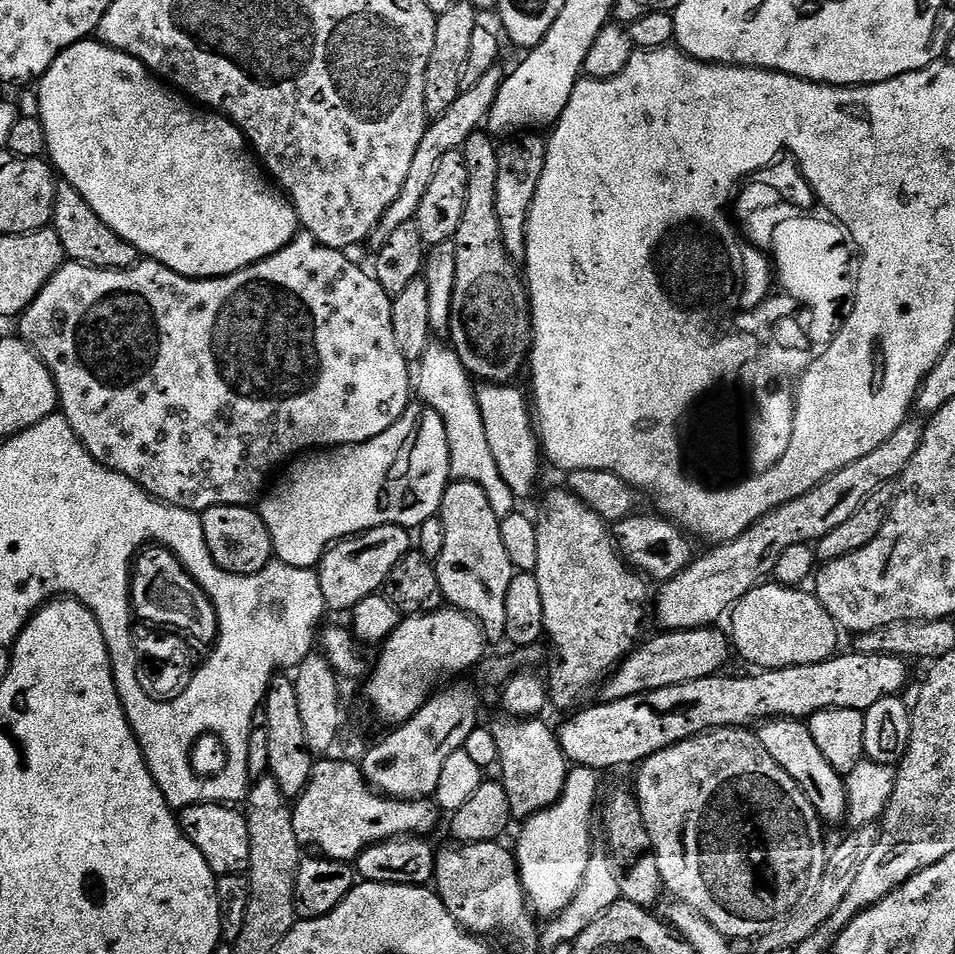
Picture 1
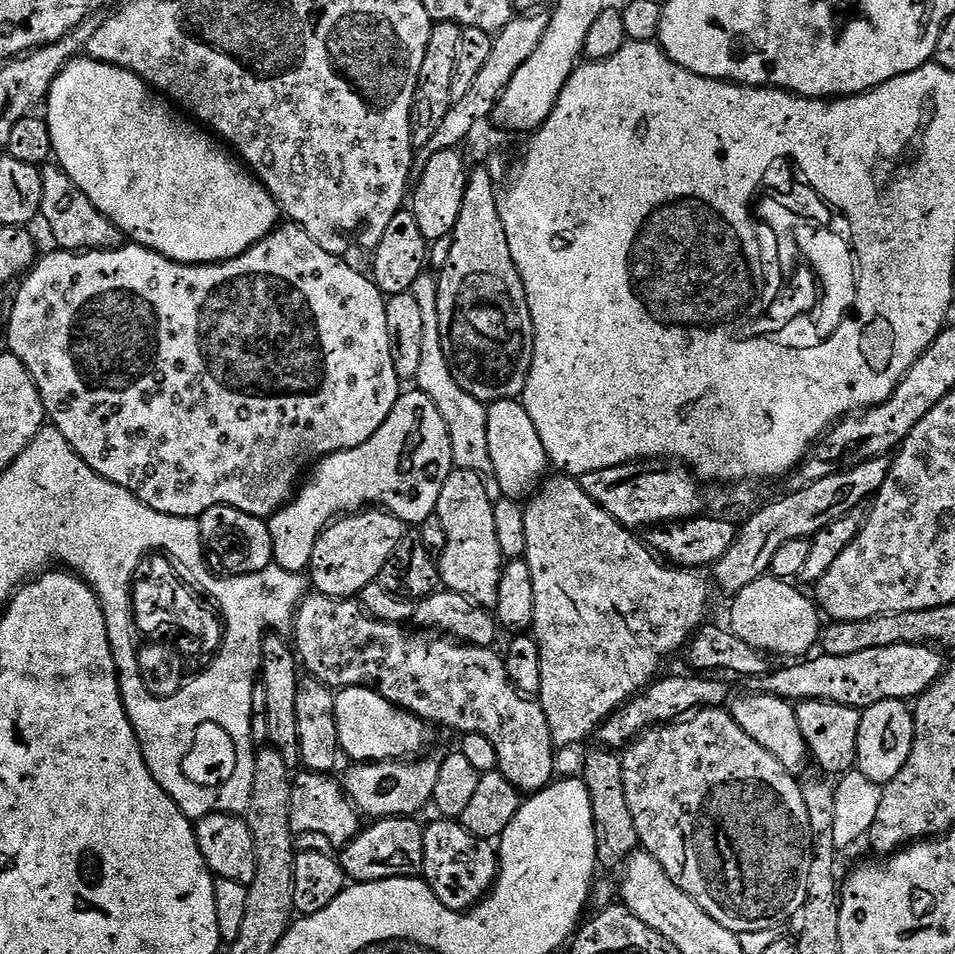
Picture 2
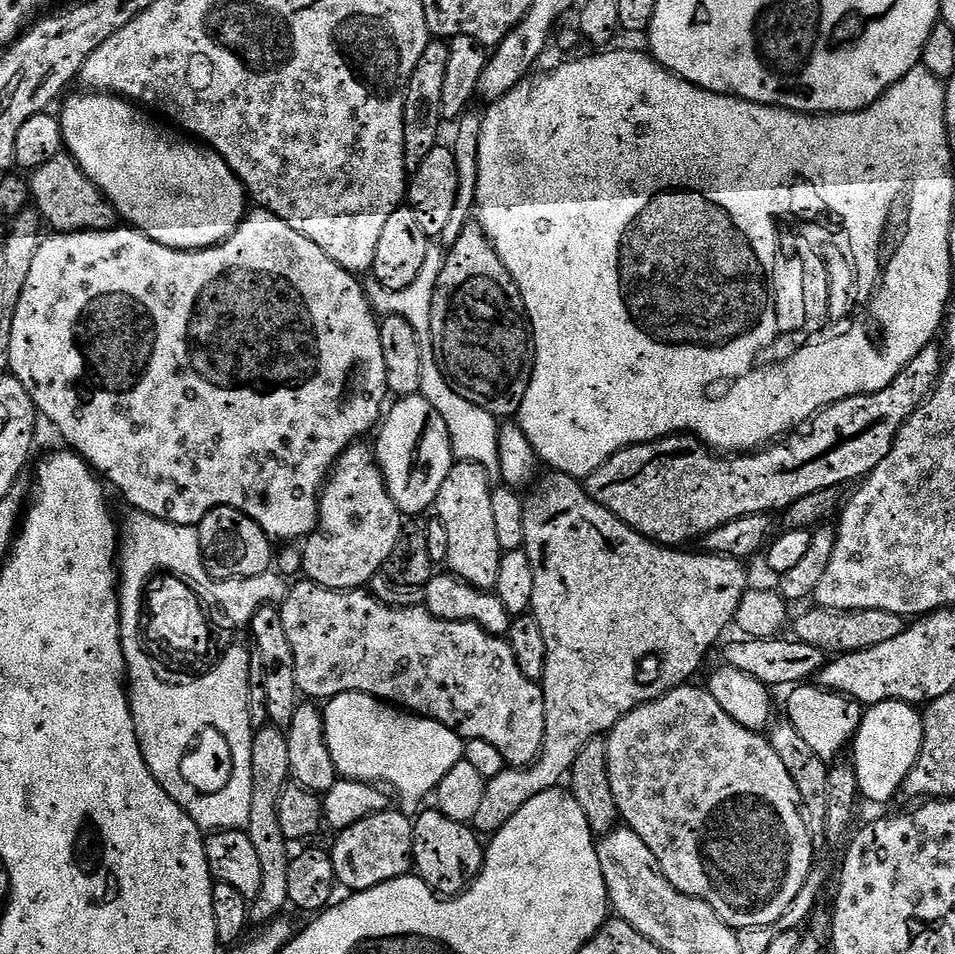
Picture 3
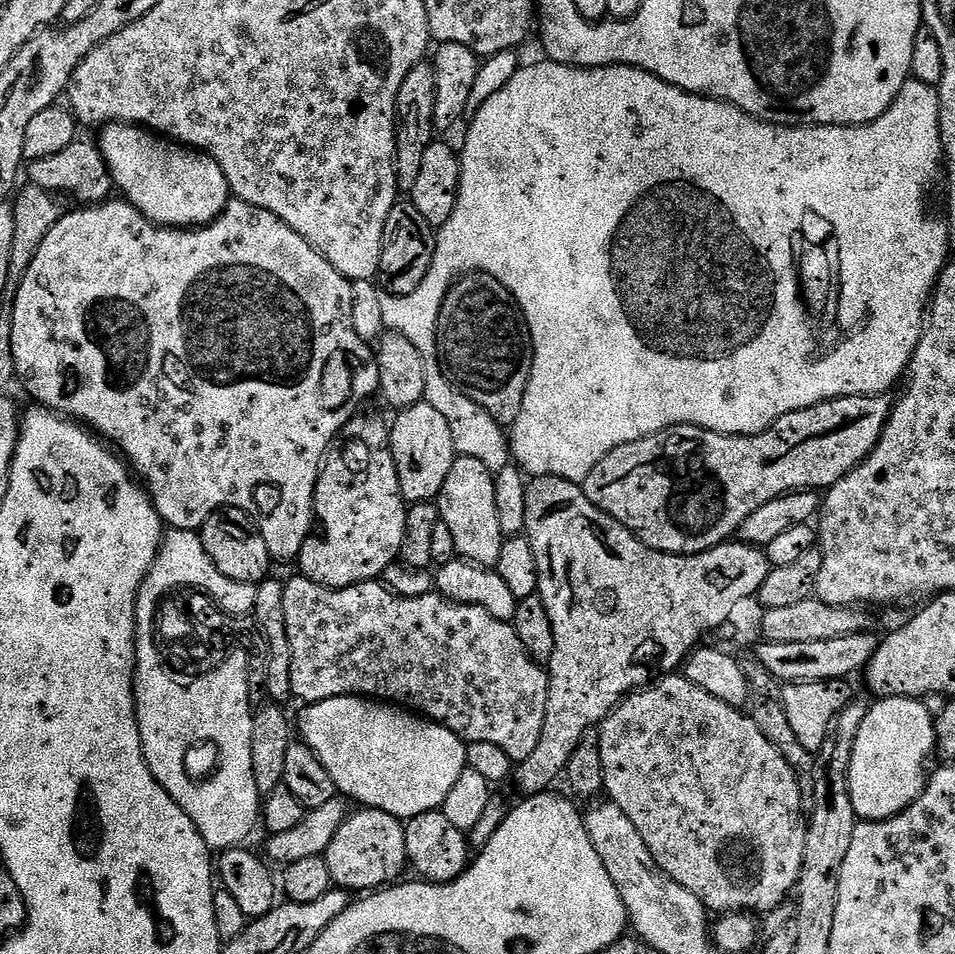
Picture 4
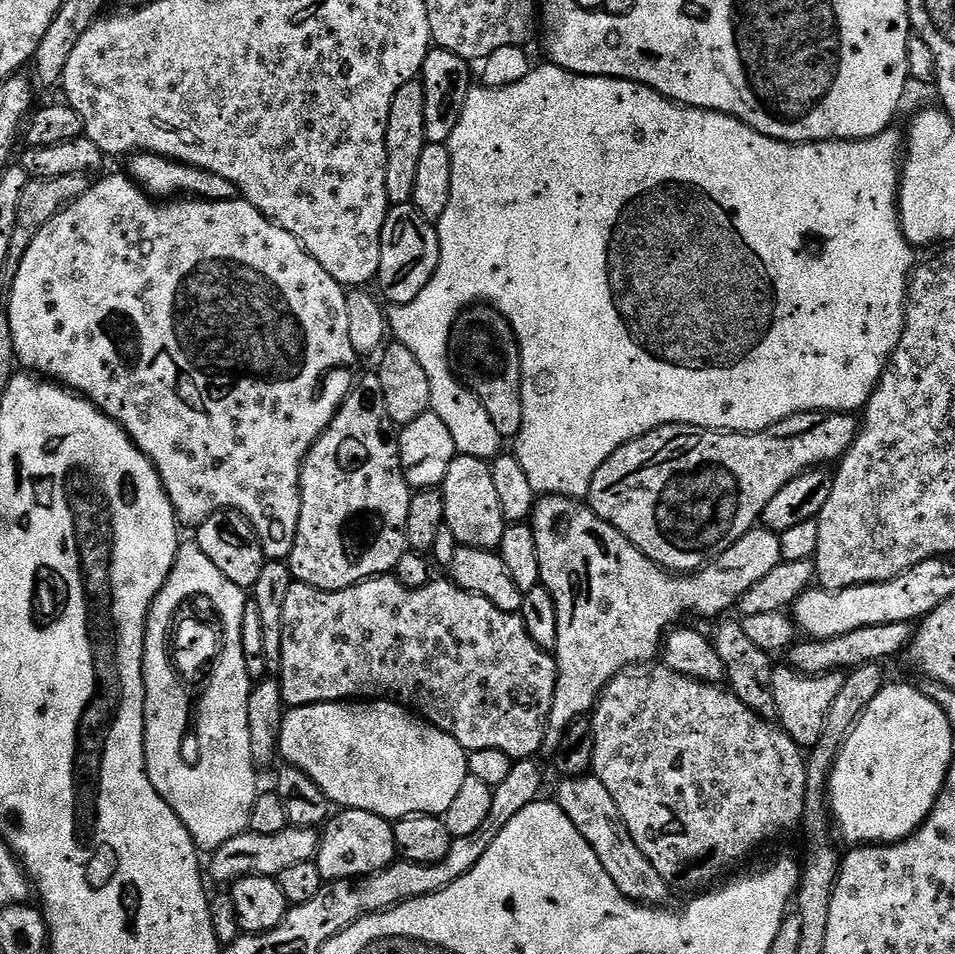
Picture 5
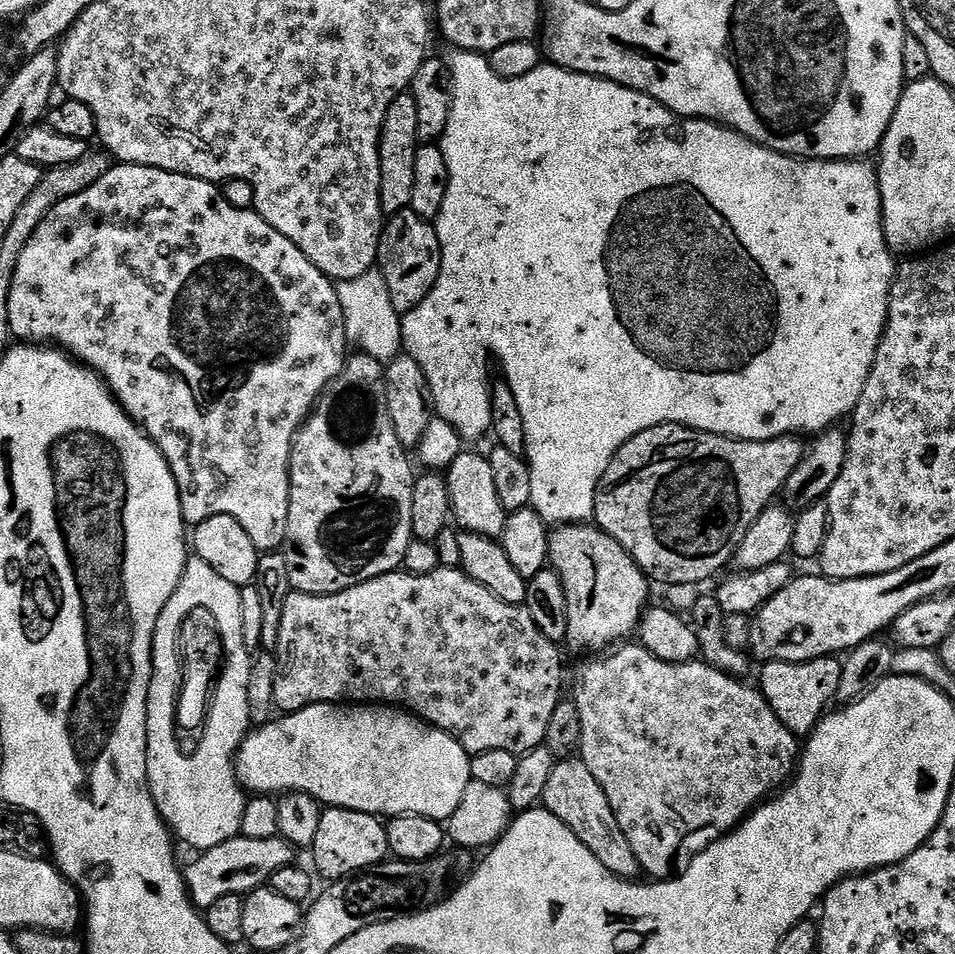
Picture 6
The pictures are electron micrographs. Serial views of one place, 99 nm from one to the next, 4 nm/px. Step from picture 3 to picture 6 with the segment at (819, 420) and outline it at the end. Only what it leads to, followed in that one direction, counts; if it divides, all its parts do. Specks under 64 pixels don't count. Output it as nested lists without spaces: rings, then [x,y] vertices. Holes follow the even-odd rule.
[[[659,424],[650,430],[642,430],[642,434],[630,438],[630,442],[623,444],[618,454],[614,454],[606,474],[600,479],[596,494],[595,527],[601,528],[610,538],[614,538],[614,542],[618,542],[618,546],[622,546],[622,550],[626,550],[630,558],[634,558],[634,562],[644,571],[649,581],[656,583],[657,580],[660,584],[700,584],[711,576],[719,577],[725,571],[723,568],[735,557],[742,538],[746,538],[746,530],[750,530],[750,526],[754,526],[758,517],[770,507],[775,501],[772,499],[781,495],[790,474],[794,474],[794,470],[804,459],[806,444],[800,440],[803,439],[795,435],[779,436],[773,440],[736,440],[732,436],[700,432],[696,428],[687,428],[681,424]]]

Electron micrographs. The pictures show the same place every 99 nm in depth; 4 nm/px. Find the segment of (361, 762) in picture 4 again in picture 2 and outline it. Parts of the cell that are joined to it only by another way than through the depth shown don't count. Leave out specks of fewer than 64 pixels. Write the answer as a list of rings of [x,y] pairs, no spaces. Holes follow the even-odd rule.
[[[341,688],[336,692],[336,721],[340,751],[349,761],[402,760],[415,757],[428,740],[425,721],[391,704],[373,688]]]

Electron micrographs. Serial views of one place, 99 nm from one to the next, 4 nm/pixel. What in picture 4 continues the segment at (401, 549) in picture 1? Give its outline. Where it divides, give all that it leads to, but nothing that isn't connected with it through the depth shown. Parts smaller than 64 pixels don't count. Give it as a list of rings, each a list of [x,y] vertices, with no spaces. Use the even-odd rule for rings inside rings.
[[[361,410],[355,416],[350,418],[350,422],[346,422],[346,426],[340,431],[339,436],[332,441],[328,452],[324,455],[320,477],[316,483],[316,520],[320,532],[313,535],[302,546],[298,557],[299,571],[306,577],[307,580],[313,580],[315,584],[320,584],[324,588],[349,588],[355,584],[365,584],[367,580],[375,580],[383,577],[386,566],[397,563],[400,551],[402,550],[402,538],[406,534],[406,514],[408,509],[406,501],[402,493],[400,493],[400,483],[398,482],[398,470],[396,463],[392,457],[392,437],[390,435],[389,421],[384,421],[376,412],[367,412]]]

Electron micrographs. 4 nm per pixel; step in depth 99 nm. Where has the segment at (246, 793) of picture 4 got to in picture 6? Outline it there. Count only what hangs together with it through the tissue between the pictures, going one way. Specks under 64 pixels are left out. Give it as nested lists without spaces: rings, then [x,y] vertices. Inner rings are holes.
[[[192,558],[184,568],[182,578],[178,582],[178,590],[166,602],[165,609],[158,616],[158,626],[154,628],[154,642],[152,643],[152,677],[148,687],[148,701],[146,702],[146,774],[150,794],[154,798],[156,808],[160,811],[160,817],[174,833],[175,839],[181,845],[189,844],[196,848],[197,853],[210,850],[214,846],[222,846],[222,842],[230,842],[230,838],[240,835],[242,826],[242,814],[246,810],[248,800],[245,789],[236,778],[236,753],[240,750],[240,744],[250,731],[252,719],[250,718],[250,670],[252,669],[253,653],[242,639],[242,598],[240,589],[234,586],[234,582],[226,582],[207,562]],[[197,604],[213,609],[219,617],[223,632],[226,634],[227,643],[230,645],[230,670],[224,675],[222,687],[222,702],[214,713],[211,723],[202,733],[204,741],[200,749],[193,756],[187,756],[180,749],[176,741],[176,725],[178,719],[175,716],[173,705],[175,689],[175,665],[176,665],[176,639],[179,634],[180,620]]]

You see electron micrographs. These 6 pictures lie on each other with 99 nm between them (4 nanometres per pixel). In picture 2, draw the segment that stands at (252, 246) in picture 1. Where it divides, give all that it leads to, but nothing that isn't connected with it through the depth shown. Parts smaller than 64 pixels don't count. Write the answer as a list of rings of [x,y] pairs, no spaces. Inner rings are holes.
[[[77,58],[70,61],[58,74],[58,78],[53,82],[52,88],[47,94],[47,104],[46,119],[50,126],[55,163],[59,164],[62,170],[66,170],[66,174],[70,174],[74,186],[78,186],[78,190],[82,190],[82,194],[86,194],[90,198],[90,202],[94,202],[94,206],[98,206],[98,210],[102,210],[102,214],[106,214],[106,218],[110,218],[110,222],[118,225],[131,243],[141,244],[143,248],[154,250],[179,264],[207,266],[242,255],[246,250],[253,248],[257,242],[275,232],[281,223],[280,205],[268,193],[266,186],[261,184],[227,147],[217,143],[211,131],[205,130],[199,123],[189,119],[183,111],[173,107],[161,93],[150,90],[149,85],[145,84],[138,74],[113,64],[103,64],[91,58]]]

